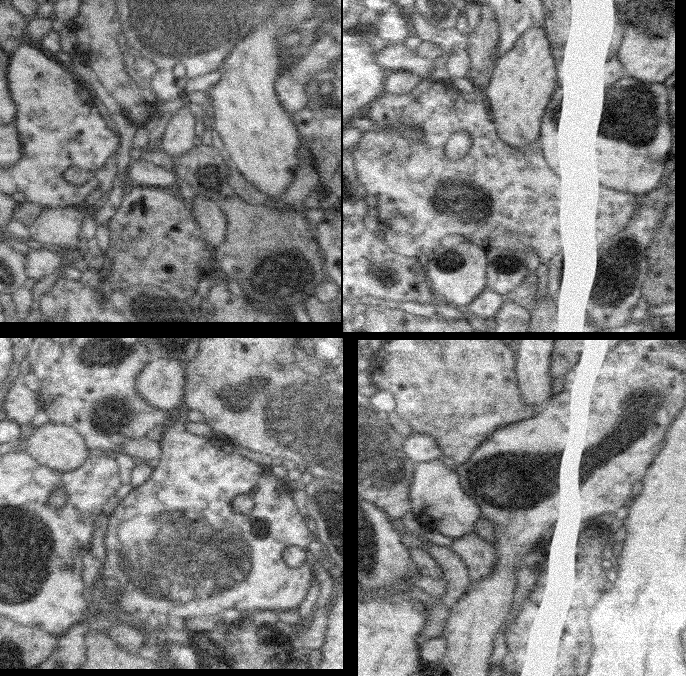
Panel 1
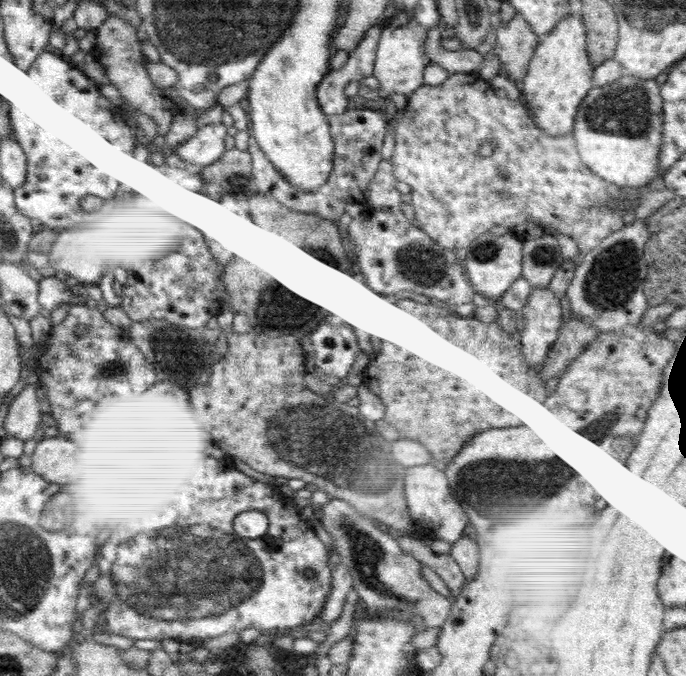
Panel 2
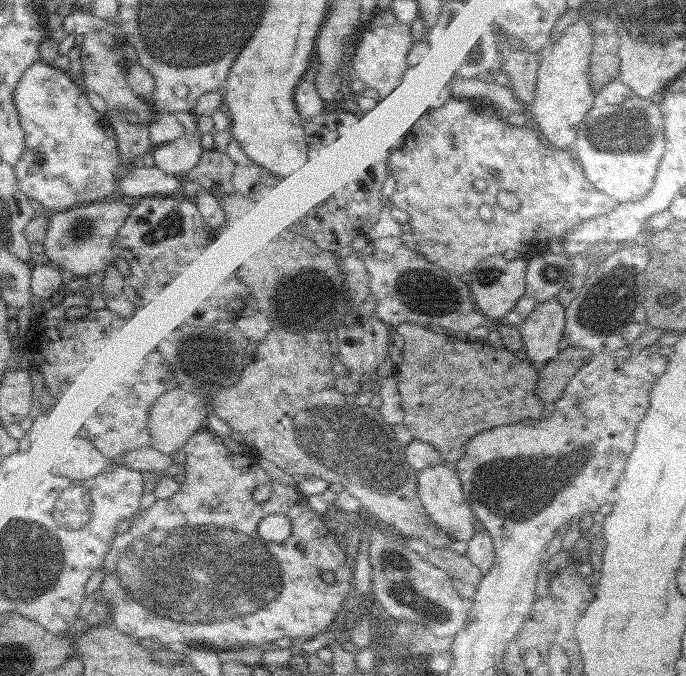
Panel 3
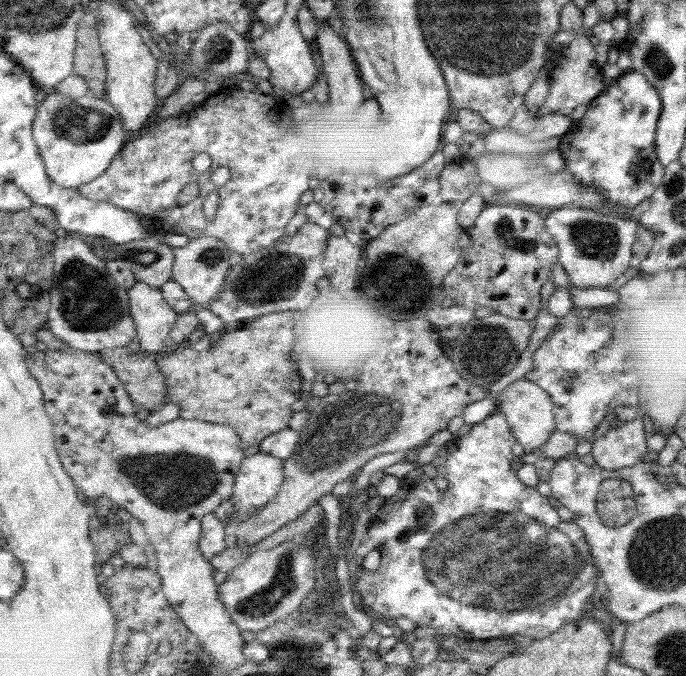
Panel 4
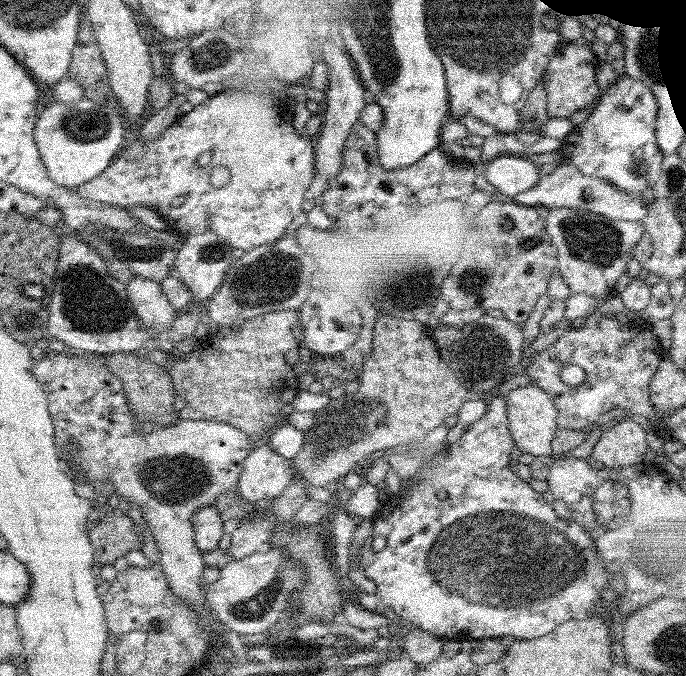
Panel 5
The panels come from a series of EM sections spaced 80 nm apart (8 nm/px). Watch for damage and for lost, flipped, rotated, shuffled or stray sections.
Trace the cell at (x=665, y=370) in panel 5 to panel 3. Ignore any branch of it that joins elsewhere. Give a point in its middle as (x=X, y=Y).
(x=14, y=391)

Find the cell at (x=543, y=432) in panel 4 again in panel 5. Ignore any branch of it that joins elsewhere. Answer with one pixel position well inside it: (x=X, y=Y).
(x=530, y=420)

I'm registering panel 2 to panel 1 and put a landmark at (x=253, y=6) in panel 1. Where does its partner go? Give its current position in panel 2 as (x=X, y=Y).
(x=294, y=12)

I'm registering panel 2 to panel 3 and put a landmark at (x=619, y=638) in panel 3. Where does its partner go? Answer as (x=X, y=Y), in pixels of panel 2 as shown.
(x=596, y=648)

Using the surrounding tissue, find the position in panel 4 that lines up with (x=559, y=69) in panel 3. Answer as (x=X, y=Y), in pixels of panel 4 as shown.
(x=135, y=60)

